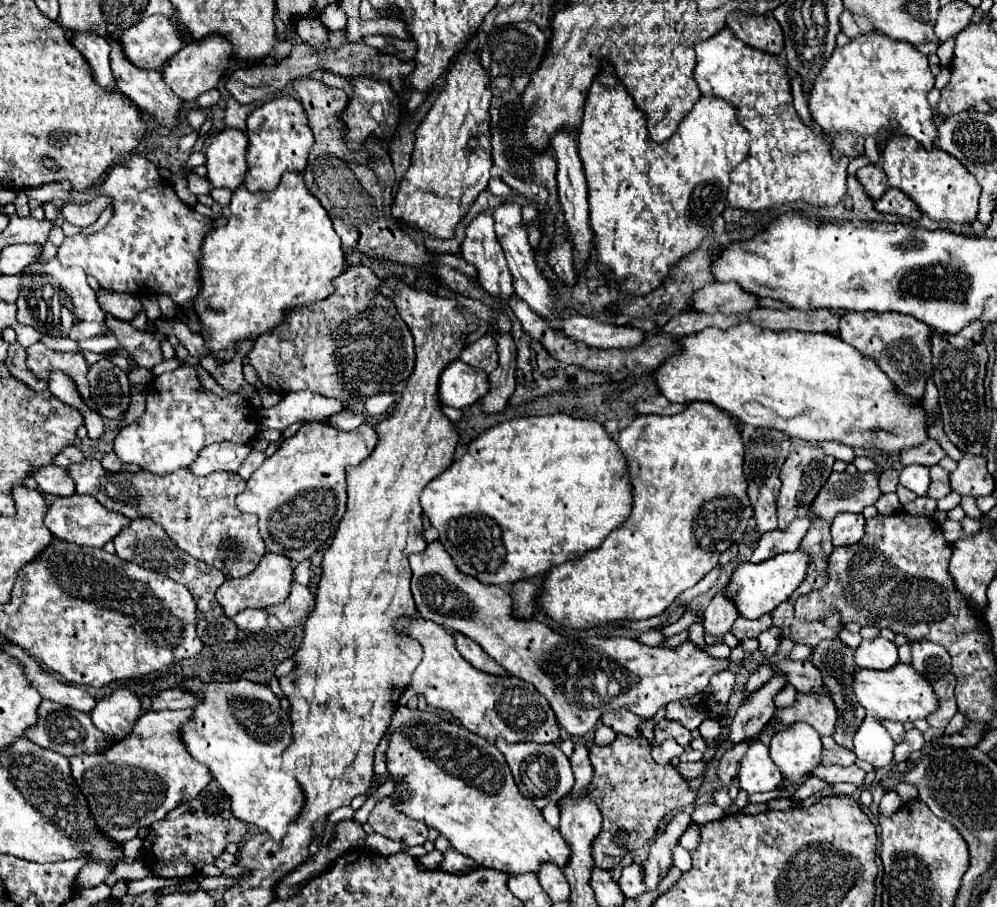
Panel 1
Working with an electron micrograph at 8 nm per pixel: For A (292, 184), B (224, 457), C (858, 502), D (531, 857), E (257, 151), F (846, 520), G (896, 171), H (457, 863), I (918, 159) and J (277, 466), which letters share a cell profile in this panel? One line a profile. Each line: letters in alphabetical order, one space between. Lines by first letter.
A
B
C
D
E
F
G I
H
J

